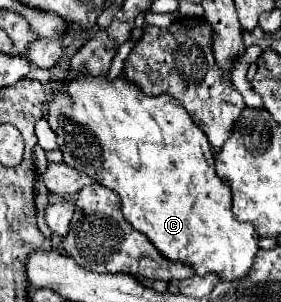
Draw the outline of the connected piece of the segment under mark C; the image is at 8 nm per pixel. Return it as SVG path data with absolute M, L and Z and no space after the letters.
M79 76L75 78L69 86L61 88L59 84L53 86L53 98L49 100L49 108L47 108L47 122L51 126L51 130L57 134L57 144L59 144L59 150L63 152L63 162L69 164L71 168L79 170L79 172L85 172L89 174L91 178L95 178L101 186L105 188L111 188L119 200L121 200L121 210L127 218L127 222L139 230L141 234L145 234L151 244L171 262L183 262L187 266L191 266L195 270L197 276L205 276L209 272L213 272L219 280L227 280L227 282L233 282L233 280L241 280L247 276L247 272L251 270L253 266L253 258L259 250L259 234L255 232L255 228L251 224L241 224L235 220L233 212L231 212L231 190L229 186L215 174L215 158L213 158L213 150L207 142L207 136L203 134L203 130L199 130L199 126L191 120L189 112L179 104L175 102L169 94L161 94L161 96L145 96L143 92L139 92L139 88L135 84L131 84L129 80L125 80L123 76L119 76L117 82L107 82L107 78L89 78L89 76Z

